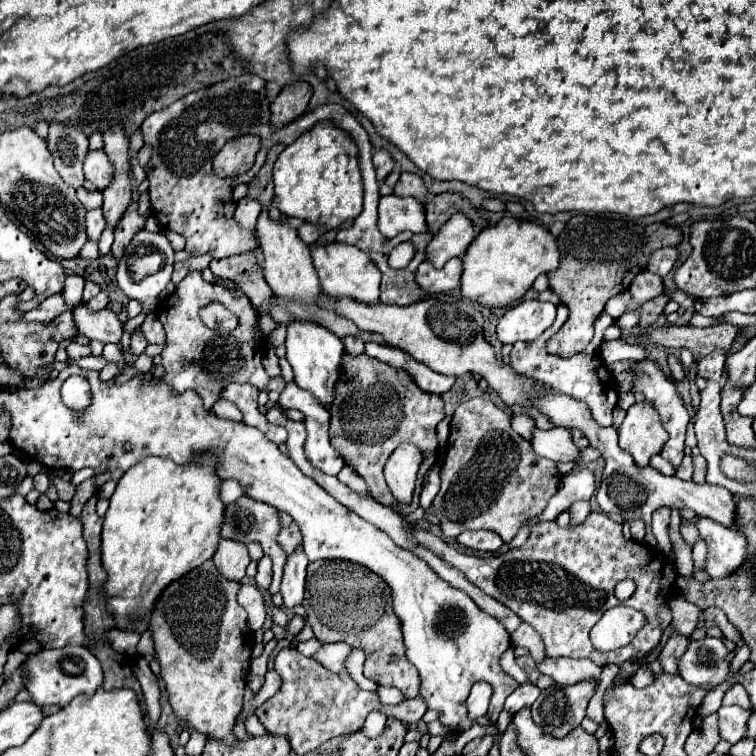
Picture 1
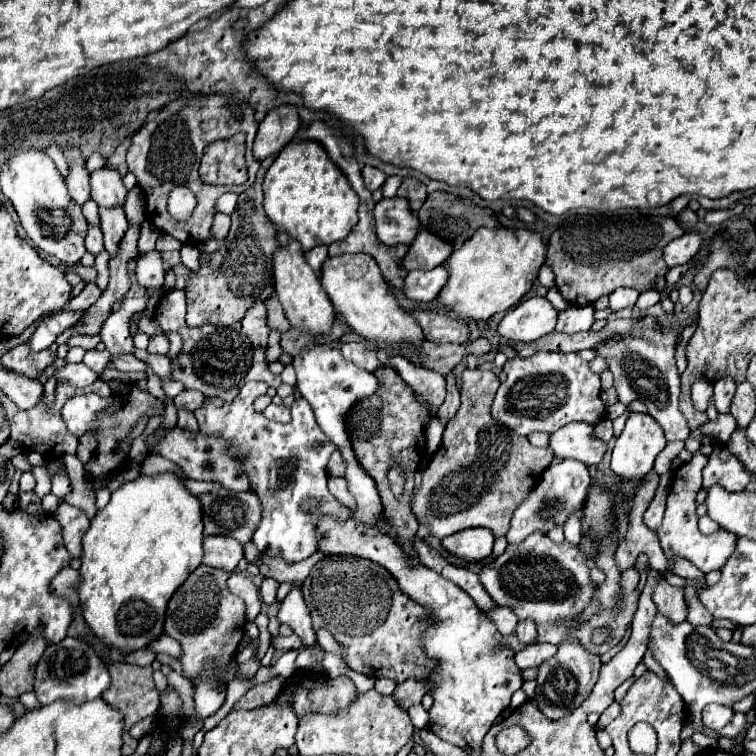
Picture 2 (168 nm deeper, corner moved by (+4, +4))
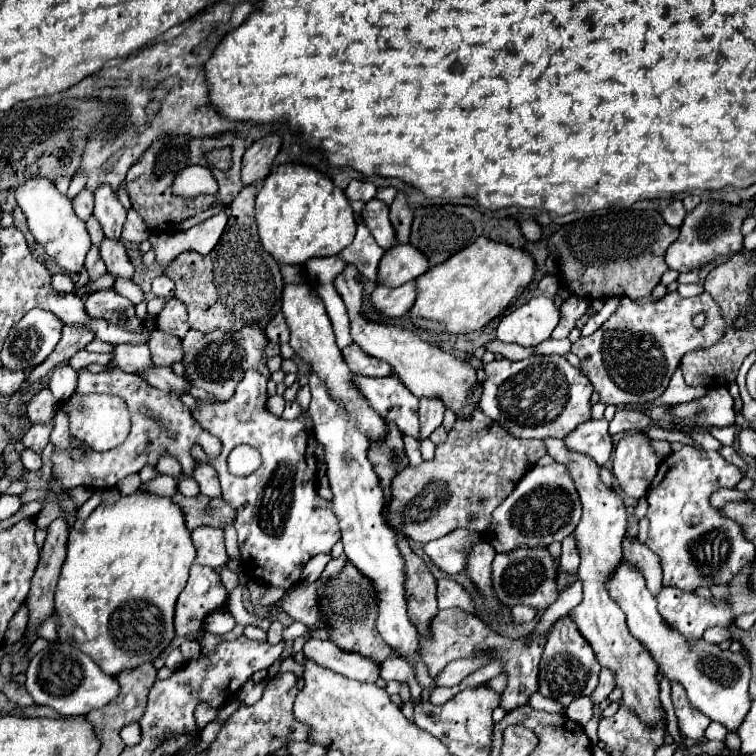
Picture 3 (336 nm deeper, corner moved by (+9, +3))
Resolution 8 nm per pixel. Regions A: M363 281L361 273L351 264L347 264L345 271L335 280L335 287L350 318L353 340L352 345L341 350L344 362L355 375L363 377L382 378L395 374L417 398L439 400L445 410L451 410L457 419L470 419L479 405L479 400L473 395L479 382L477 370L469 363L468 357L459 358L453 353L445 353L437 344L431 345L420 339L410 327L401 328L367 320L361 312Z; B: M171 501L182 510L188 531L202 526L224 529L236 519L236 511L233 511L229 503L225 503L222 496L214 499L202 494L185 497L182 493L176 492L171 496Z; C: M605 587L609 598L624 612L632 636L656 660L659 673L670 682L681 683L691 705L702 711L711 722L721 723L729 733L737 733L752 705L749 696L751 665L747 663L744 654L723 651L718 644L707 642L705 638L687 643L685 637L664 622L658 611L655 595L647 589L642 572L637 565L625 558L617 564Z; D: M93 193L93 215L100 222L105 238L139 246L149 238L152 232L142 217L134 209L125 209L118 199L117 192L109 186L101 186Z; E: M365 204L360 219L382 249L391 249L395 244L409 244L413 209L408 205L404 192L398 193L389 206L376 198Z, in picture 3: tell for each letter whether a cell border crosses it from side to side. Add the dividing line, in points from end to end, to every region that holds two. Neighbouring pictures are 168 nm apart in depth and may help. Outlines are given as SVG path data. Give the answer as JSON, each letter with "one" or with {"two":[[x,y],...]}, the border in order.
{"A":{"two":[[353,342],[366,353],[387,362],[392,368],[393,373]]},"B":"one","C":"one","D":{"two":[[127,210],[126,220],[122,225],[120,234],[121,241]]},"E":{"two":[[389,206],[388,217],[395,234],[395,243]]}}

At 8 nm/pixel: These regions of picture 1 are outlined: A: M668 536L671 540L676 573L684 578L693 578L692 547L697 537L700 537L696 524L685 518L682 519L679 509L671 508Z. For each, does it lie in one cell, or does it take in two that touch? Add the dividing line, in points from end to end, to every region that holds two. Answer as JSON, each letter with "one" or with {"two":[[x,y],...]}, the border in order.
{"A":{"two":[[681,518],[680,534],[691,547]]}}

